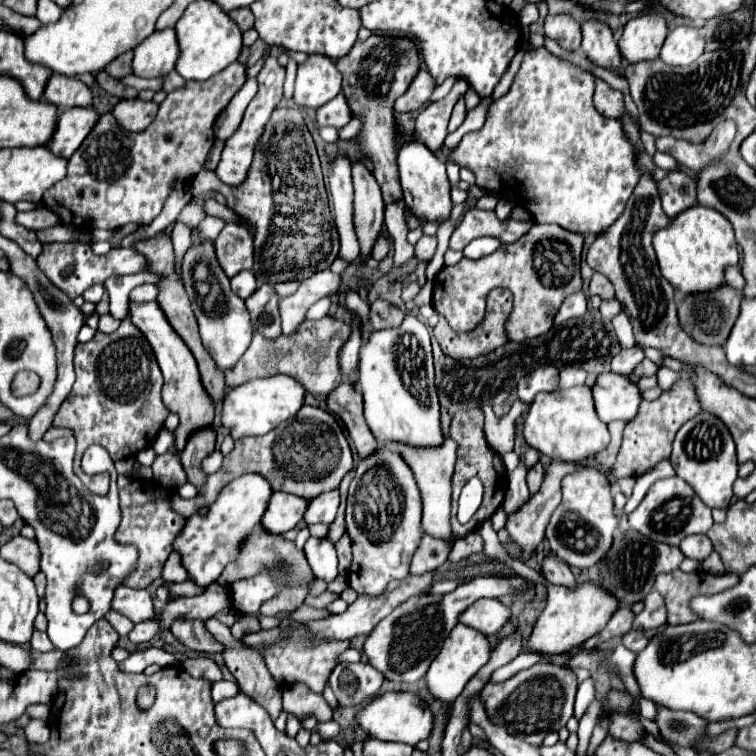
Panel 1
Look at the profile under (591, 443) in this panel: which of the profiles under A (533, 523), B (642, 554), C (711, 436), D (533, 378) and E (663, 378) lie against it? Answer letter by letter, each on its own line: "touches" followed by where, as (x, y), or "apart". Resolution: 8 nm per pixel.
A: touches (566, 461)
B: apart
C: apart
D: touches (540, 393)
E: apart

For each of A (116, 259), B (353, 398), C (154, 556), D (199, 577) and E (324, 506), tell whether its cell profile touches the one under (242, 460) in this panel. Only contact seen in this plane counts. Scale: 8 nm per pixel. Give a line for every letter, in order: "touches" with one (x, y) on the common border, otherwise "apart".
A: apart
B: touches (338, 420)
C: touches (174, 509)
D: touches (240, 476)
E: touches (323, 492)

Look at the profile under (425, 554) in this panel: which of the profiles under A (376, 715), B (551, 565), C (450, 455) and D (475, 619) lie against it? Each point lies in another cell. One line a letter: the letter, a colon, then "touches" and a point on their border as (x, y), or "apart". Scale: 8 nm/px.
A: apart
B: apart
C: touches (437, 538)
D: apart

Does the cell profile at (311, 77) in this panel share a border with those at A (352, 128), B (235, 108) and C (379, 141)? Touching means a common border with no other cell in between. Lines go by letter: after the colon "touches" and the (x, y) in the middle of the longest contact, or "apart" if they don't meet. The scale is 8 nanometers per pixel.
A: apart
B: apart
C: touches (340, 73)

